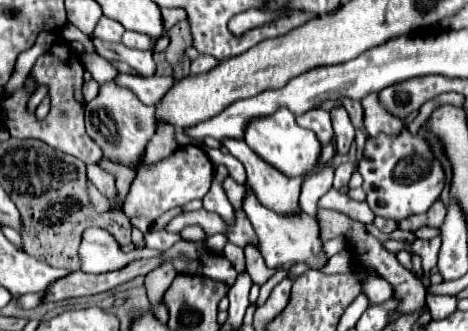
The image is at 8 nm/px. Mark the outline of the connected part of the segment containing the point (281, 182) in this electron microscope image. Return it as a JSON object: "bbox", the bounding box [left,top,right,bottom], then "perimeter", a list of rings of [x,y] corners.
{"bbox":[220,139,302,215],"perimeter":[[[222,139],[220,141],[230,155],[234,155],[246,169],[248,185],[256,193],[258,201],[282,215],[288,215],[290,211],[300,211],[298,197],[300,197],[300,185],[302,177],[286,177],[276,167],[260,159],[244,139]]]}

